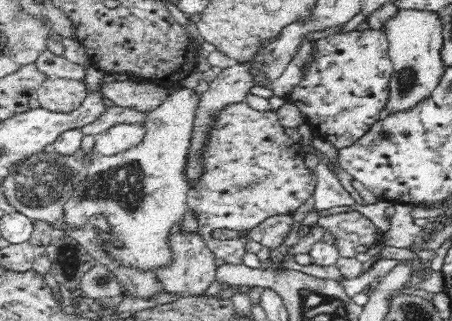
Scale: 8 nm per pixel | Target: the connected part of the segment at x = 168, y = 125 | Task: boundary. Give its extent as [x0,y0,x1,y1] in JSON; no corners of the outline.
[64,88,200,269]

